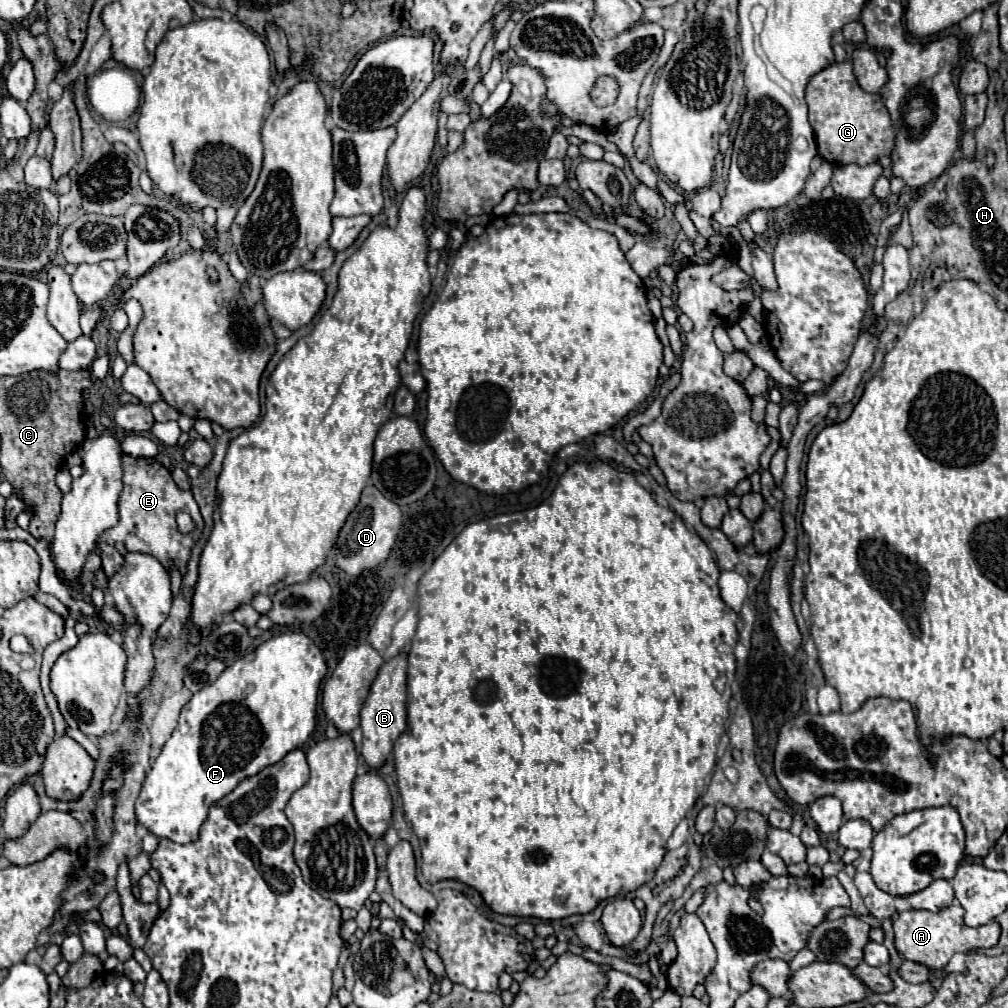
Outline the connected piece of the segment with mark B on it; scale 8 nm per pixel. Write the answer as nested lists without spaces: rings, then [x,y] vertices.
[[[401,650],[391,660],[383,662],[379,668],[369,696],[361,708],[361,730],[363,730],[363,758],[369,764],[369,768],[379,768],[385,758],[389,756],[393,742],[403,734],[405,720],[407,720],[407,652]]]

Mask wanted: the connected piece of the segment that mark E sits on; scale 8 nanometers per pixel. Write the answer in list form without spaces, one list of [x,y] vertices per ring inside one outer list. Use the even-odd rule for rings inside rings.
[[[123,454],[123,492],[119,498],[119,524],[109,528],[97,542],[103,558],[103,570],[111,578],[123,564],[123,556],[117,552],[115,544],[121,542],[129,552],[143,552],[155,556],[165,568],[171,568],[177,564],[181,574],[187,568],[187,560],[191,556],[193,544],[201,538],[203,532],[203,518],[199,512],[197,502],[193,500],[193,494],[187,490],[179,490],[177,484],[171,478],[171,472],[155,458],[131,458]],[[177,512],[187,512],[197,528],[189,534],[181,534],[177,530],[175,516]]]

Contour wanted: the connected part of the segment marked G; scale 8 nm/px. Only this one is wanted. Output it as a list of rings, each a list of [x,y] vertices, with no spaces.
[[[833,62],[811,76],[805,90],[809,106],[809,122],[815,130],[819,154],[831,164],[871,164],[881,156],[889,156],[895,142],[895,132],[887,108],[879,94],[863,92],[853,76],[851,62]]]

